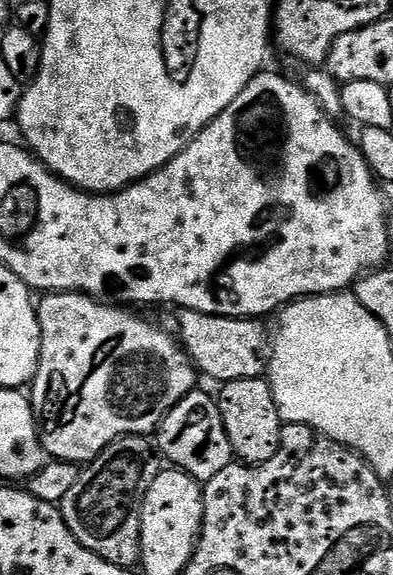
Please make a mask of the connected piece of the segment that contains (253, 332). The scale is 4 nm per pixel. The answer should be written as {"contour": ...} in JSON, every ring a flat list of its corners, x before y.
{"contour":[[181,310,176,319,180,326,178,338,184,352,201,376,209,375,223,385,239,379,259,379,266,371,266,339,263,322,251,319,231,319,225,315,207,315,201,311]]}

